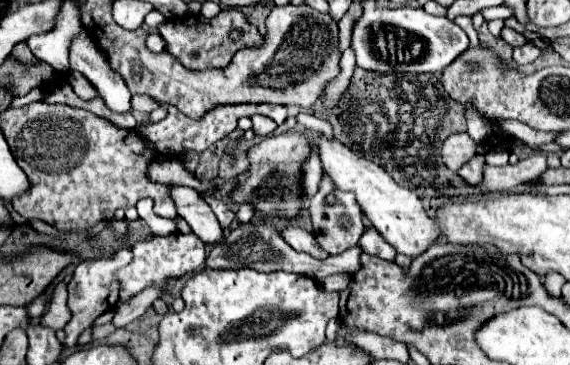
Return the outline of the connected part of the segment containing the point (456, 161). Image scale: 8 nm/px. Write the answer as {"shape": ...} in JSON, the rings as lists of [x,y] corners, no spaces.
{"shape":[[[463,132],[463,134],[451,134],[443,142],[443,150],[441,150],[443,164],[449,170],[457,172],[467,160],[471,160],[475,156],[475,148],[477,148],[477,144],[469,138],[467,132]]]}

